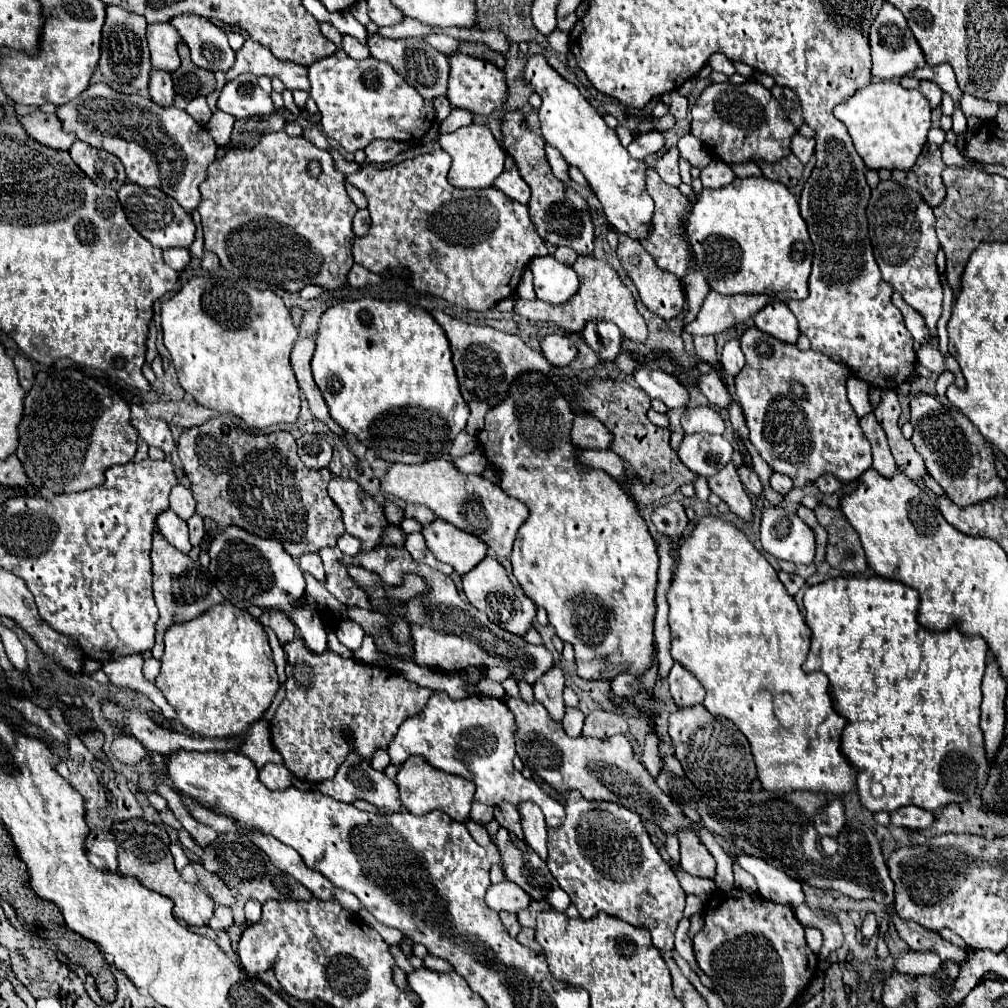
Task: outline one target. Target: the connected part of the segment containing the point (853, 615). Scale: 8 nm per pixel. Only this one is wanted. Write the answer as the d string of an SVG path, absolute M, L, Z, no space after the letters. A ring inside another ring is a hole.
M836 577L812 585L804 593L804 617L812 629L804 671L822 671L830 679L834 709L848 719L842 733L842 753L858 771L858 795L870 811L892 813L904 805L936 811L948 803L964 803L976 795L988 773L988 757L980 729L980 683L988 643L980 635L966 635L956 627L946 631L924 629L918 623L918 605L918 591L902 581L884 577ZM872 781L884 785L880 799L870 795Z

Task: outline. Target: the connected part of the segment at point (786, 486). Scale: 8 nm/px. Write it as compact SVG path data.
M774 473L774 475L770 477L770 483L772 483L772 489L778 491L778 493L782 493L782 495L790 493L792 487L794 487L794 485L792 485L792 479L786 477L786 475L780 475L780 473Z

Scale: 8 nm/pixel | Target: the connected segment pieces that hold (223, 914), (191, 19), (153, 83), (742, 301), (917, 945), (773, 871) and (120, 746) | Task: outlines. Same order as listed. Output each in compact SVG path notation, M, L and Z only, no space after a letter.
M216 907L214 909L214 915L212 915L212 919L210 919L210 927L212 929L228 929L230 925L232 925L234 921L232 921L232 909L228 909L228 907Z
M188 13L170 21L190 47L192 61L210 71L228 71L234 65L234 51L228 45L226 33L206 17Z
M152 69L148 91L150 91L150 99L154 103L158 103L162 107L172 105L172 101L174 101L174 85L172 85L170 73L160 71L160 69Z
M710 291L702 303L696 319L686 325L692 335L718 335L730 327L736 327L754 317L762 307L770 303L768 295L730 295L724 297Z
M894 915L894 925L898 935L908 943L910 949L918 951L918 953L936 953L942 961L946 959L962 959L962 951L958 947L954 947L952 943L948 943L946 939L942 939L942 935L938 935L936 931L918 927L916 923L910 921L902 921L898 915Z
M738 855L734 859L742 869L746 869L758 883L758 891L762 897L768 901L788 905L796 909L798 905L806 903L806 895L802 891L802 883L794 881L780 869L772 867L760 857L750 857L750 855Z
M116 737L112 743L114 757L122 763L138 763L142 757L146 757L146 749L132 737Z

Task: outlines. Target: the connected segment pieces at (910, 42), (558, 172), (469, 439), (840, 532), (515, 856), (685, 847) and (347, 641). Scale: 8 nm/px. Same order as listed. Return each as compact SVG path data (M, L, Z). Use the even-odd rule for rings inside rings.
M884 3L874 25L870 27L870 47L872 47L872 75L880 79L894 79L904 77L916 69L926 67L924 51L920 49L916 37L912 35L904 15L890 3Z
M546 145L546 157L548 157L548 163L550 163L550 167L552 167L552 173L554 173L560 181L564 181L566 185L572 185L572 179L570 179L570 175L568 175L568 163L560 157L560 153L558 153L554 147Z
M462 431L462 433L456 437L454 445L452 445L450 457L452 457L452 459L458 459L458 457L464 457L464 455L472 453L474 449L476 449L476 439L474 439L472 435L468 435L466 431Z
M818 505L814 513L818 523L828 531L826 563L846 573L864 573L866 571L864 549L858 541L858 533L854 533L854 527L846 521L842 509Z
M504 827L498 829L494 843L500 849L502 869L508 881L520 885L532 899L550 901L556 911L566 911L566 907L570 905L570 897L560 889L558 881L546 867L546 861L542 861L534 851L518 851L512 845L510 833Z
M682 831L680 839L680 863L682 869L696 877L714 879L716 875L716 861L710 851L700 843L700 839L692 831Z
M342 619L336 627L336 635L342 645L346 645L350 651L358 651L364 641L364 629L354 623L352 619Z

